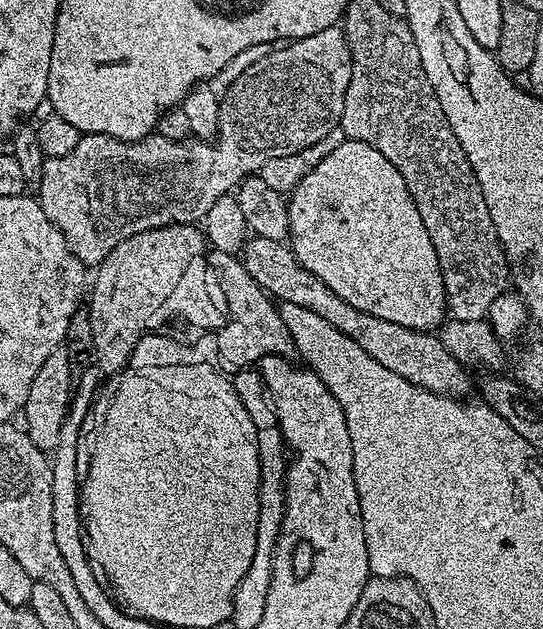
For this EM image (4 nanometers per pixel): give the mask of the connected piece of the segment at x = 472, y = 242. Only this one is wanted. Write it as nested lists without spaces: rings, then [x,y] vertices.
[[[423,66],[419,67],[419,72],[419,84],[423,84],[419,110],[413,118],[413,128],[405,128],[403,132],[407,134],[407,142],[403,144],[405,150],[401,158],[391,158],[390,161],[403,176],[431,244],[435,247],[440,271],[443,272],[446,309],[450,317],[481,320],[488,315],[495,297],[508,287],[508,262],[474,169],[447,124],[446,114],[427,80]]]

